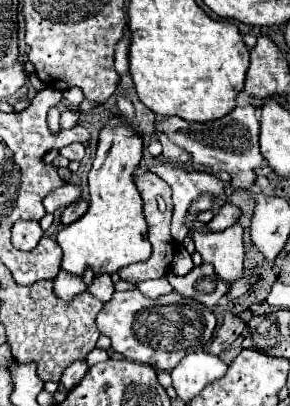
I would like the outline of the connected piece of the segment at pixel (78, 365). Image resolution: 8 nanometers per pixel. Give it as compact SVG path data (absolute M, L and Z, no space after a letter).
M81 360L81 362L75 362L75 364L71 364L71 366L63 372L59 384L61 384L65 390L71 390L75 384L79 384L79 380L85 376L85 372L87 372L87 364L85 364L83 360Z

